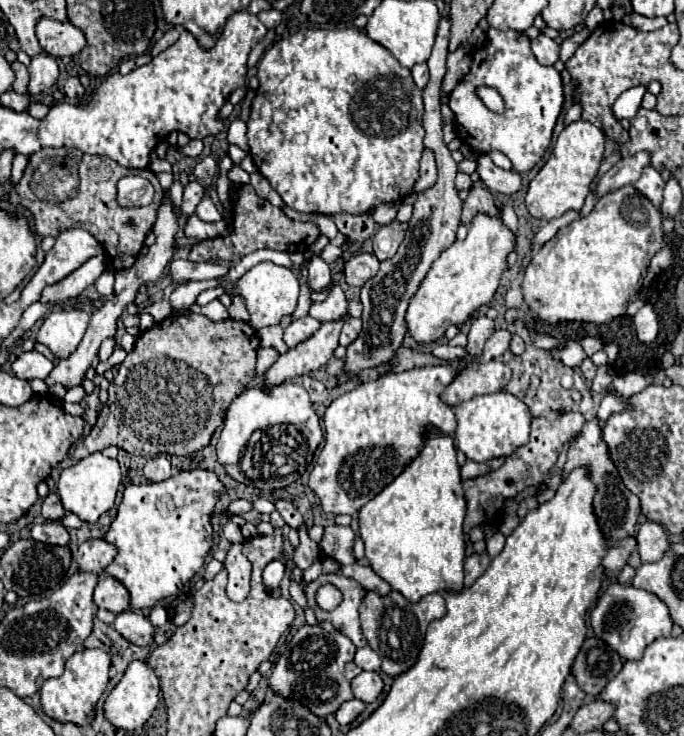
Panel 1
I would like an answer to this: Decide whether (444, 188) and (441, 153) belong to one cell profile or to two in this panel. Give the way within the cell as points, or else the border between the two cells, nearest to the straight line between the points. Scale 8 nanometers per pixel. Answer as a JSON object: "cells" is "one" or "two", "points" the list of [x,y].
{"cells":"one","points":[[447,172]]}

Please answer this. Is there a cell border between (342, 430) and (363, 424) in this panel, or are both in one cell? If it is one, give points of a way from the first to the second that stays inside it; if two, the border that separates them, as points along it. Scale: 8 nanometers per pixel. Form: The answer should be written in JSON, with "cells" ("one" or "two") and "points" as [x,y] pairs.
{"cells":"one","points":[[353,428]]}

